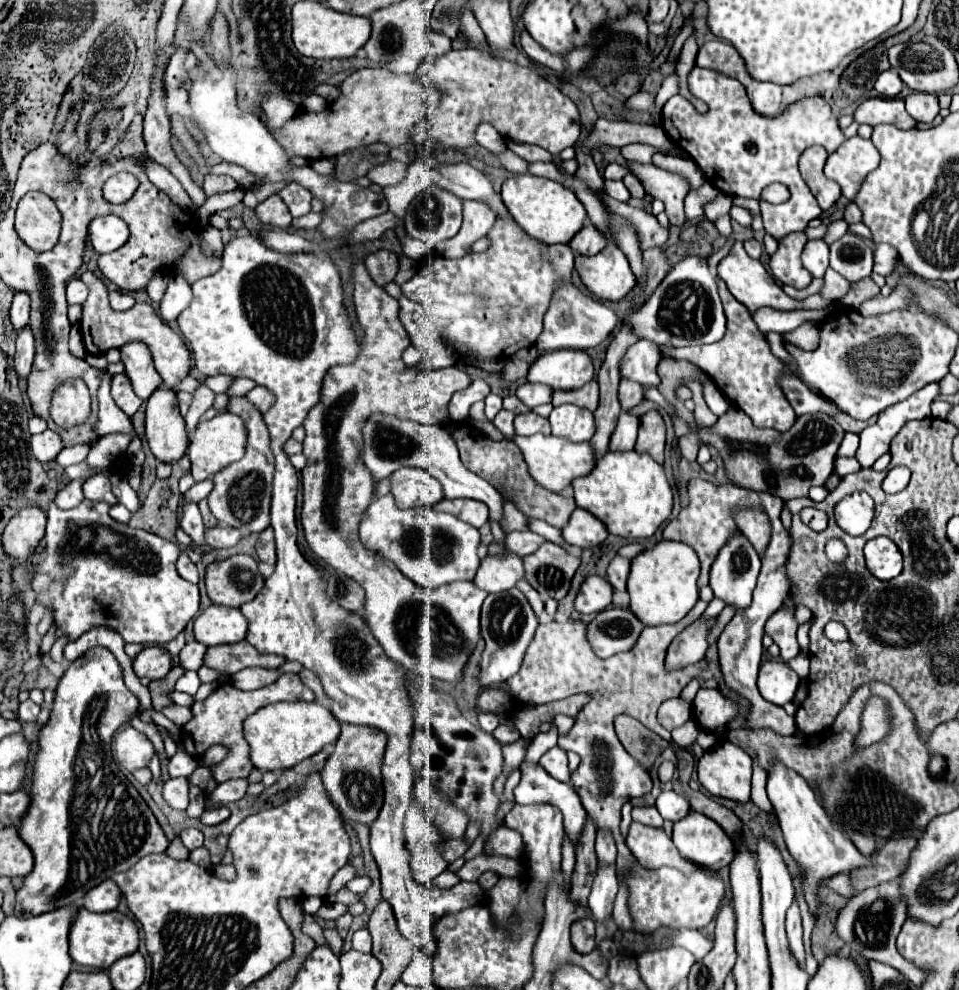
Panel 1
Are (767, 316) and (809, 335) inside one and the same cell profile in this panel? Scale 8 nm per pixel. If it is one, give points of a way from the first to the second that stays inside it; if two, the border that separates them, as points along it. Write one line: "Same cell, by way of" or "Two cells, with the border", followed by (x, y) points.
Two cells, with the border (783, 335), (789, 333), (789, 331), (794, 331), (803, 323), (807, 323), (807, 321), (816, 321), (816, 323), (820, 324)

